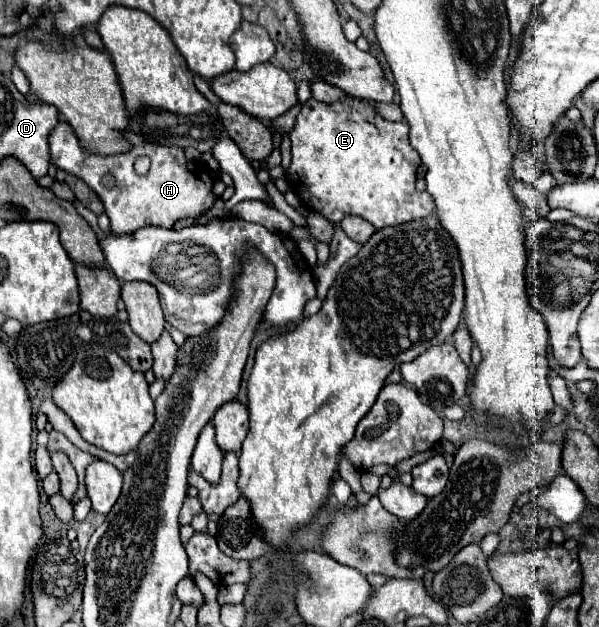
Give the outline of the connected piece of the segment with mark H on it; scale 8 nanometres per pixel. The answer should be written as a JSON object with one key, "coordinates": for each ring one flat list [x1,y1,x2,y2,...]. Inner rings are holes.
{"coordinates":[[60,120,50,134,50,156,58,168,82,178,100,196,114,234,136,232,142,226,172,228,180,218,198,220,200,214,206,214,216,200,212,190,214,178,204,164,196,165,196,172,192,172,195,171,195,163,186,159,182,148,152,144,132,132,128,152,100,156,82,148,72,126,66,120],[138,156,148,156,152,162,148,174,144,176,134,172,134,160]]}

